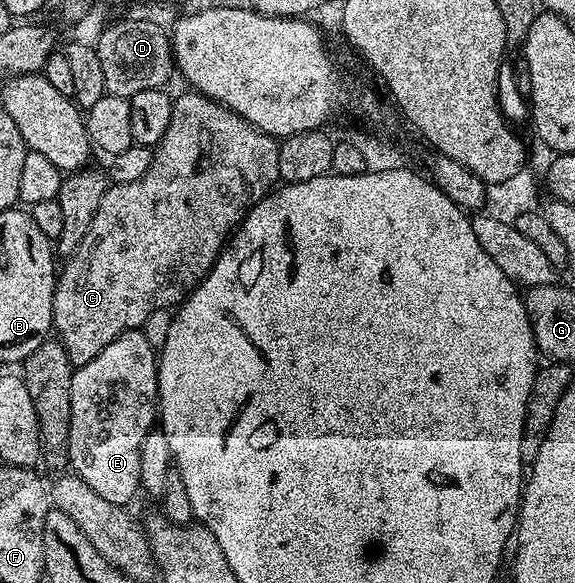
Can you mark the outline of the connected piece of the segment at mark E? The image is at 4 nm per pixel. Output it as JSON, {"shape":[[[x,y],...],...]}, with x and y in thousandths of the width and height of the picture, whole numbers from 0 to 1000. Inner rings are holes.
{"shape":[[[240,563],[210,573],[169,614],[148,621],[148,628],[130,631],[123,642],[123,695],[127,710],[120,717],[120,803],[129,815],[137,816],[150,827],[165,846],[176,847],[176,854],[186,856],[198,864],[226,866],[226,858],[235,849],[243,849],[242,822],[245,820],[245,758],[252,758],[252,744],[259,744],[273,727],[273,688],[277,683],[277,626],[273,623],[273,597],[261,590],[252,573]]]}

